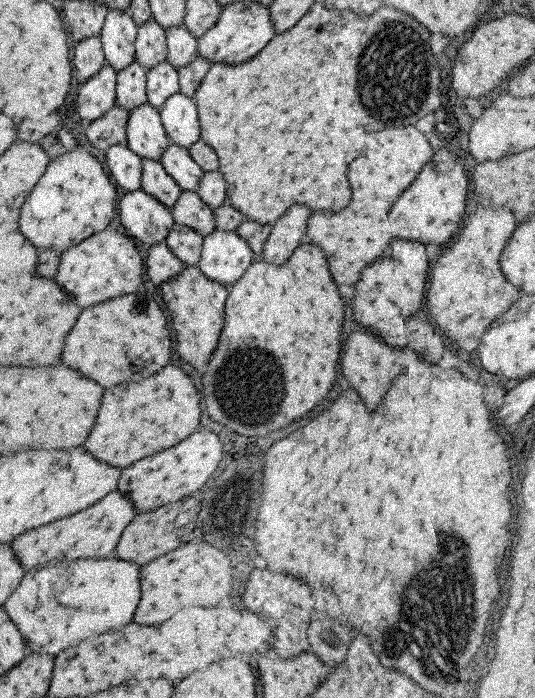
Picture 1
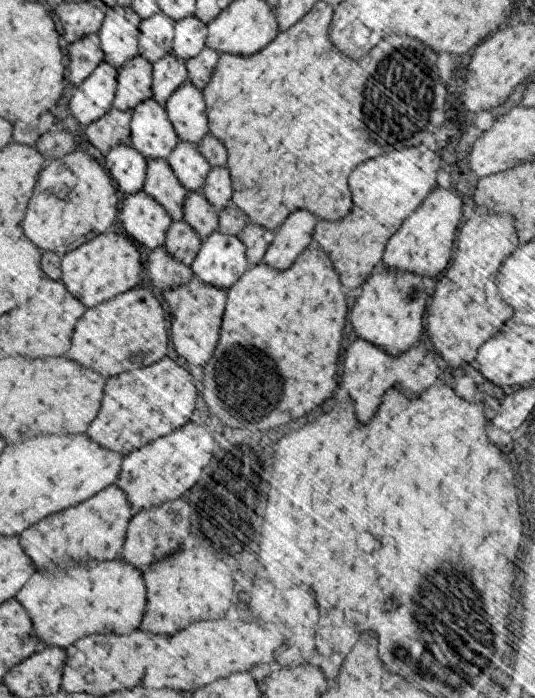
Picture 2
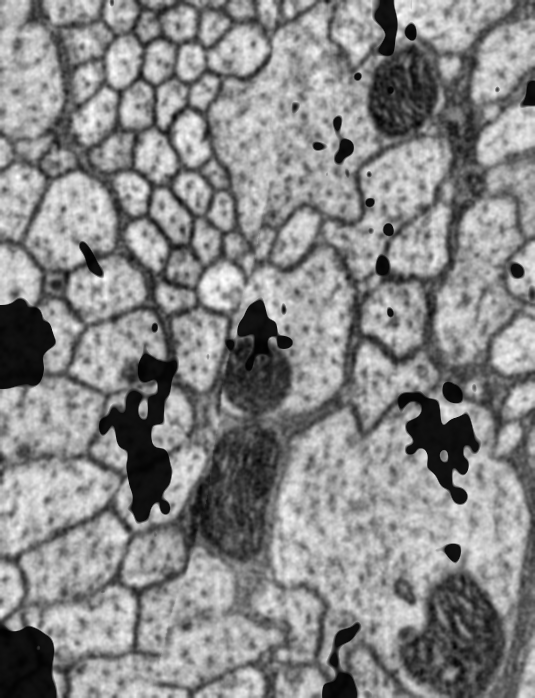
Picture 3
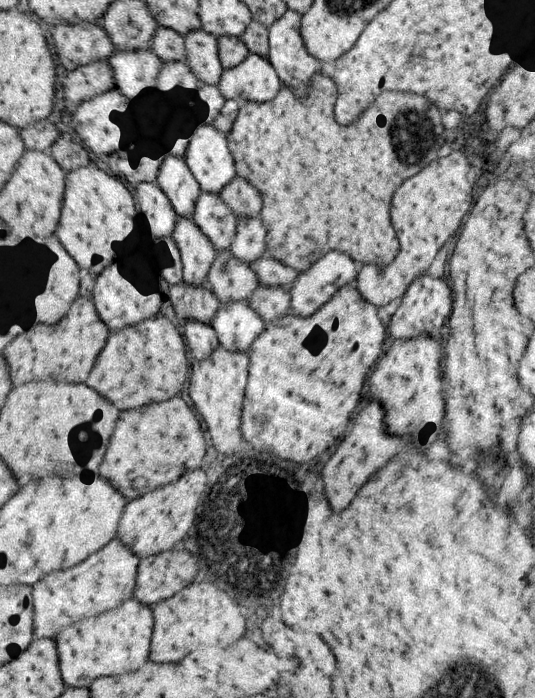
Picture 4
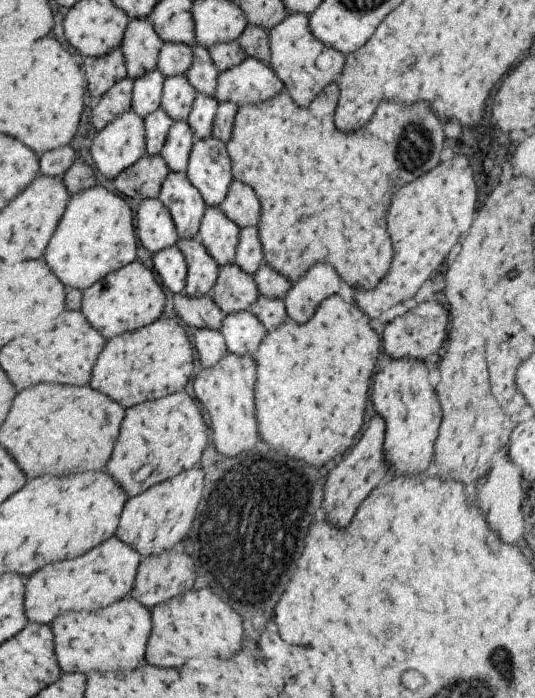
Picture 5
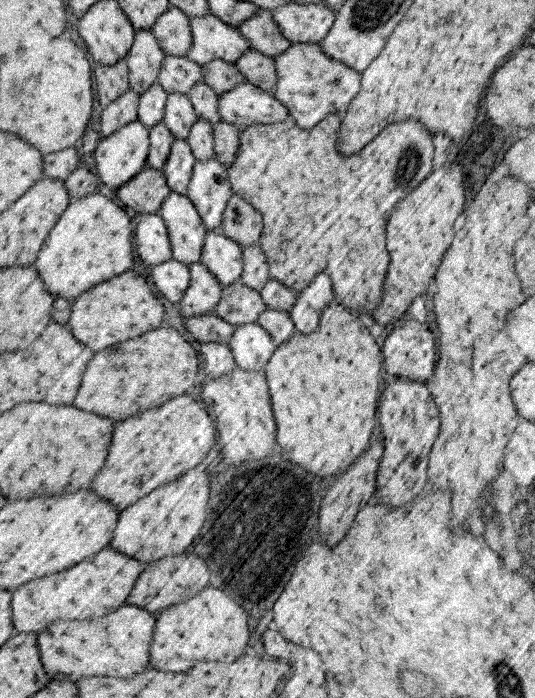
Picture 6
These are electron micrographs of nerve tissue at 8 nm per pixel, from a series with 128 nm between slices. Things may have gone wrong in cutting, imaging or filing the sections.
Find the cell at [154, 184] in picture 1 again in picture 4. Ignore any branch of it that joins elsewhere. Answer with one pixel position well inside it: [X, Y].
[195, 251]

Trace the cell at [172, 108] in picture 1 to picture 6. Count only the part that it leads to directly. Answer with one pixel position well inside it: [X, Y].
[209, 192]

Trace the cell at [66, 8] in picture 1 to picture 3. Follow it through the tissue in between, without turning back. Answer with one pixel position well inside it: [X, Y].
[82, 44]

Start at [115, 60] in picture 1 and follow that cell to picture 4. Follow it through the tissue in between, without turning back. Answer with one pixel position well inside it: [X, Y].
[134, 68]

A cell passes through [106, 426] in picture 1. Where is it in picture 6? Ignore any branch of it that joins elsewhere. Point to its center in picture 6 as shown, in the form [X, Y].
[153, 447]

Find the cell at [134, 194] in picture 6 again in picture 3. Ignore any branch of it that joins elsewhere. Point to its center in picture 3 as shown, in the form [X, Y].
[116, 153]

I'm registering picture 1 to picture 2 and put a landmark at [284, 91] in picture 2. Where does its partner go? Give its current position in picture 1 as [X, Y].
[283, 99]

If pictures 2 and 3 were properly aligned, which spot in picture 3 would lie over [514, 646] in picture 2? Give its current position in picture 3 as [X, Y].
[516, 633]

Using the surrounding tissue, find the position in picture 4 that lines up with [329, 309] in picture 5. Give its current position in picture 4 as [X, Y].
[344, 308]

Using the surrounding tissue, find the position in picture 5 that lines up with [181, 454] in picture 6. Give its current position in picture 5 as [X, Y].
[183, 458]

